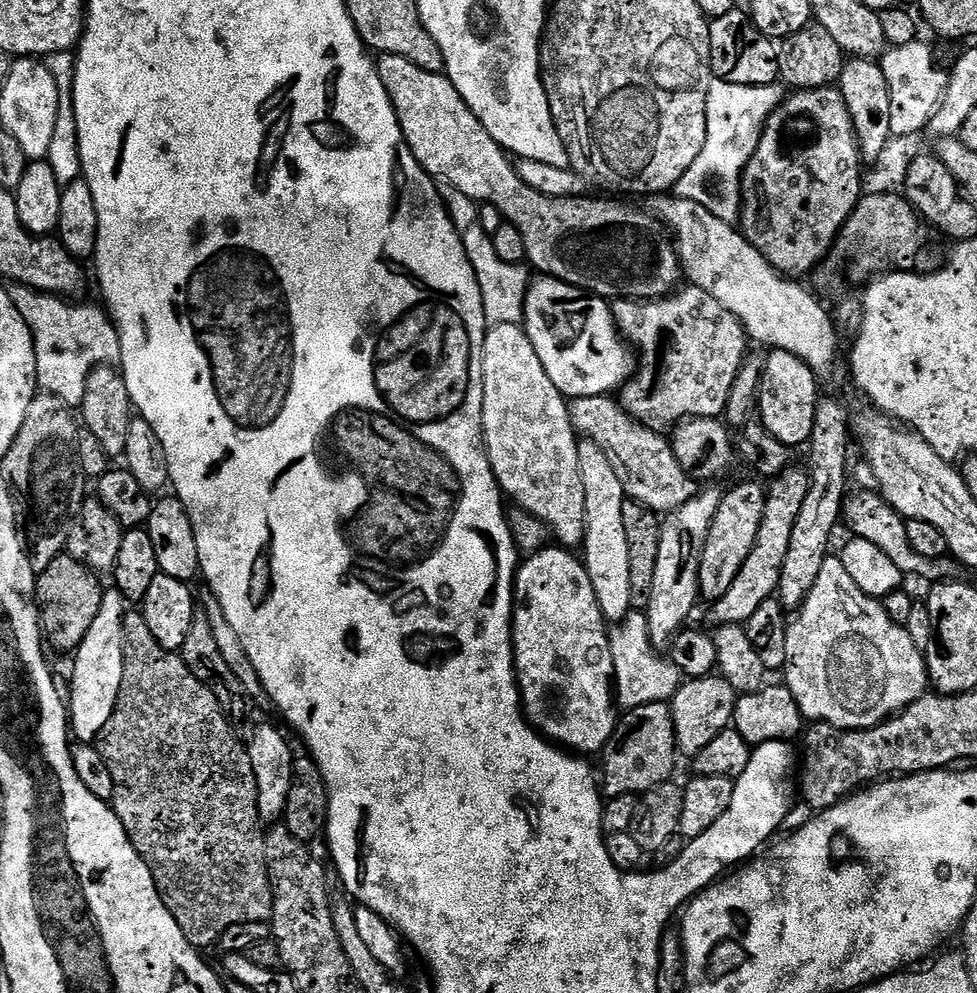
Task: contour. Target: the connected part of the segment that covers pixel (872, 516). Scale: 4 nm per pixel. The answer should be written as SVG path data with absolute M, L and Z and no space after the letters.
M853 491L844 501L842 520L845 525L848 523L851 535L866 542L874 542L874 546L878 546L878 550L882 550L882 554L886 554L886 558L890 558L890 562L894 562L894 566L898 566L898 570L905 577L921 576L922 579L928 580L927 582L947 582L953 579L955 572L952 571L958 568L957 561L952 558L927 560L922 558L922 554L914 554L914 546L910 546L910 538L906 538L904 517L899 516L888 505L879 491L871 491L856 493Z

